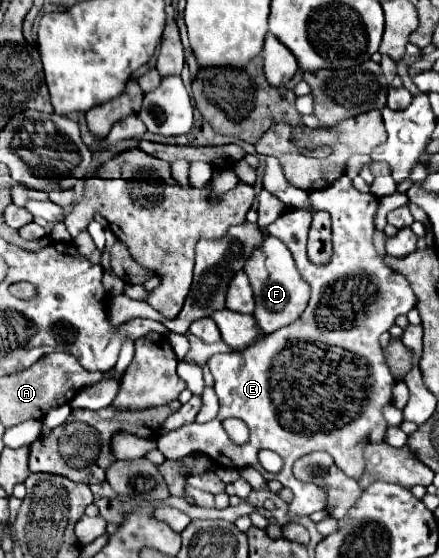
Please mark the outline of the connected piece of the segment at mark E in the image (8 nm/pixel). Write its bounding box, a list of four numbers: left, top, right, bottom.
[157,175,417,517]

